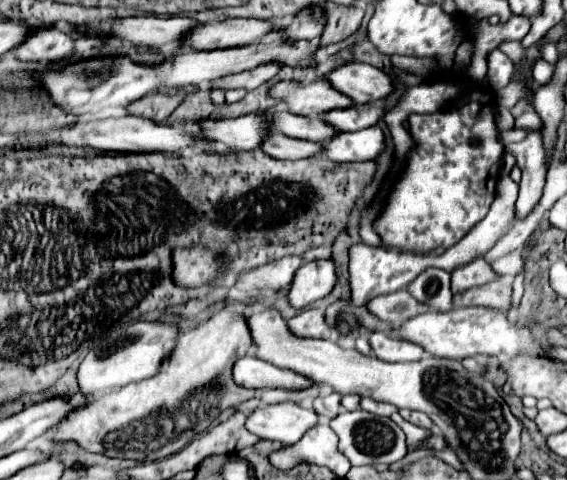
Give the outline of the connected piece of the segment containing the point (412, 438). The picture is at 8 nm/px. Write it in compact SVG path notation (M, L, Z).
M393 414L391 416L399 426L401 426L401 430L405 432L405 436L407 436L407 446L411 446L411 448L415 448L415 446L419 446L431 432L429 430L425 430L425 428L419 428L419 426L415 426L415 424L411 424L411 422L407 422L407 420L403 420L401 418L401 414Z

